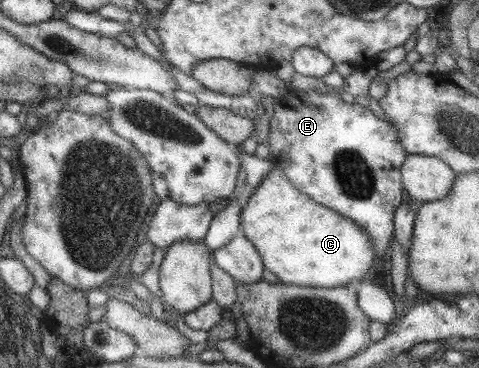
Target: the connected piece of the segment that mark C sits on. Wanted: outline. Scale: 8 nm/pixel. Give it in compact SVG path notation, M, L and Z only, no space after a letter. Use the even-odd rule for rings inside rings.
M277 165L250 193L239 214L239 229L257 250L263 267L287 285L334 288L357 284L350 280L371 278L378 267L368 235L350 218L319 206L293 188Z

